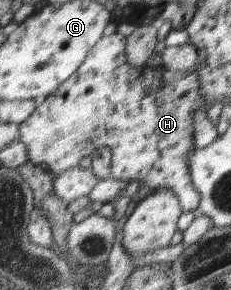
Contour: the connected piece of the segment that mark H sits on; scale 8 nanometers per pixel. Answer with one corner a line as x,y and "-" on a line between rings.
115,32
104,39
93,49
81,70
70,77
52,96
40,102
37,111
21,124
20,140
26,143
30,159
38,166
45,167
54,175
81,165
85,157
92,157
100,147
110,147
114,153
111,178
139,179
141,188
147,186
150,193
162,189
172,189
180,195
184,211
198,211
204,196
193,183
190,155
195,147
195,113
207,111
211,105
202,96
199,66
196,71
171,71
167,67
155,69
147,64
137,67
129,61
128,37

